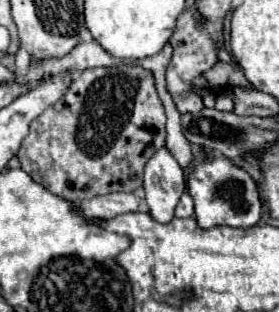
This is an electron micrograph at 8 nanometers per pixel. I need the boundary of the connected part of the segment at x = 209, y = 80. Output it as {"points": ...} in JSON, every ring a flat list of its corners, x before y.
{"points":[[217,61,209,71,201,73,197,79,193,79,193,89,197,95,207,95,207,93,221,93,225,89,231,89,235,85,241,87,251,87,249,81,245,79,245,75,239,71,239,65,235,61,225,63,225,61]]}

